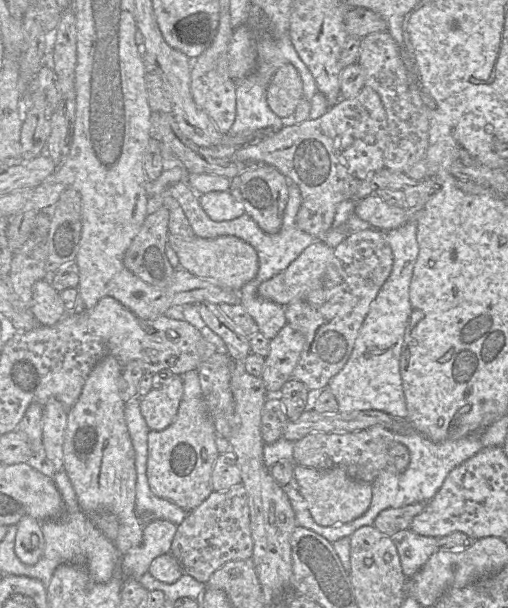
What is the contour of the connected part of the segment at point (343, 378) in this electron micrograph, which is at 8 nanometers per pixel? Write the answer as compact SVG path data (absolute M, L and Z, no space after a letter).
M415 220L384 231L393 253L390 276L371 303L359 330L353 351L344 367L330 380L328 389L338 402L338 412L379 410L407 420L408 411L400 374L400 356L405 329L411 315L410 283L419 254Z

